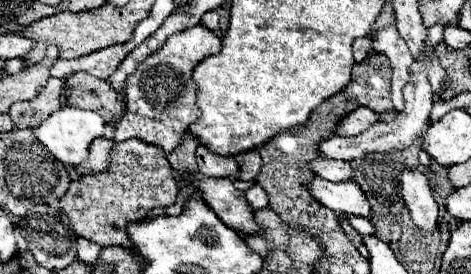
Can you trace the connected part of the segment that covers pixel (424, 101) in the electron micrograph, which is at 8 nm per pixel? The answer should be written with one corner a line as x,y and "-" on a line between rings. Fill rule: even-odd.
415,60
411,64
411,80
403,88
403,96
405,96
405,110
399,114
399,118
387,120
387,122
379,120
367,132
363,132
359,136
353,136
353,138
331,136
329,140
323,140
319,144
321,154
327,156
327,158
333,158
333,160
351,162
351,160
361,160
363,156
373,154
373,152
385,154
385,152
397,152
397,150
409,148
427,130
429,112
433,108
433,92
431,92
431,84
427,84
427,64
423,64
423,60

